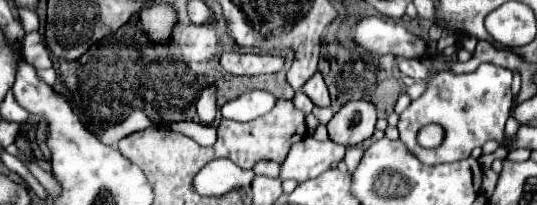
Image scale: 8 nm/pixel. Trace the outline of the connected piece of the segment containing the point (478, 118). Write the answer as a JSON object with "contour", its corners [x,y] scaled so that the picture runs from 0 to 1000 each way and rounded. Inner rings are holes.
{"contour":[[[896,307],[888,346],[870,366],[844,366],[840,346],[825,346],[803,385],[795,444],[773,483],[750,551],[743,590],[743,668],[754,688],[762,727],[791,795],[791,805],[821,805],[821,795],[847,795],[870,776],[885,717],[903,707],[911,678],[937,698],[937,629],[953,522],[952,410],[955,361],[937,346],[937,327]],[[881,405],[881,463],[877,463]],[[873,434],[873,463],[870,463]],[[814,600],[829,629],[829,678],[810,727],[791,727],[777,698],[780,620]]]}

